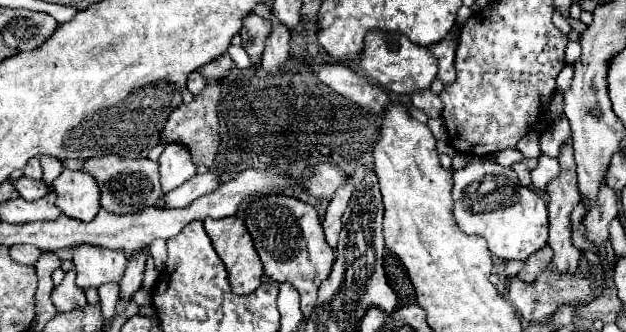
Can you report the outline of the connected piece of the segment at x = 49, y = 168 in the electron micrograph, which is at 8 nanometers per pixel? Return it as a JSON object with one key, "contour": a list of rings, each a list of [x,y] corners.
{"contour":[[[41,155],[39,161],[41,161],[41,167],[43,167],[43,181],[45,181],[47,185],[51,185],[53,179],[55,179],[57,175],[61,175],[63,163],[61,163],[57,157],[51,157],[51,155]]]}

